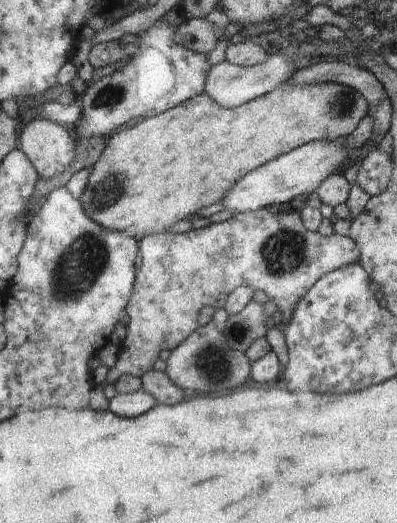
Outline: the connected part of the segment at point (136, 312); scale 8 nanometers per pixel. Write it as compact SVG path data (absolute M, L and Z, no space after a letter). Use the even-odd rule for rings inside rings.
M275 207L235 213L224 222L206 226L206 230L200 228L184 234L164 232L156 236L145 236L140 242L142 242L142 262L138 268L138 286L134 286L134 298L130 298L130 310L126 310L130 322L127 324L126 337L120 345L116 364L108 370L102 370L103 385L115 384L120 376L141 377L151 371L162 350L176 349L181 342L184 342L186 332L194 330L202 307L212 306L215 310L222 308L227 301L224 298L232 290L236 292L238 286L252 286L254 291L260 290L268 294L269 300L276 303L284 316L280 325L283 327L288 324L297 303L325 274L342 266L360 262L361 258L360 248L350 237L336 233L323 236L307 228L298 211L286 211ZM166 322L172 322L174 334L166 332Z

